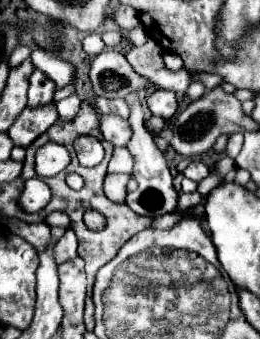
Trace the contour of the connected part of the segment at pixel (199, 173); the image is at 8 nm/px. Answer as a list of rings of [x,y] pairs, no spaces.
[[[193,160],[185,170],[183,170],[183,174],[187,176],[187,178],[191,178],[191,180],[195,180],[195,182],[201,182],[207,174],[209,174],[209,168],[203,164],[203,162],[199,162],[199,160]]]

